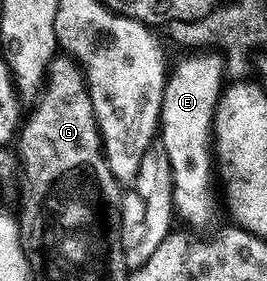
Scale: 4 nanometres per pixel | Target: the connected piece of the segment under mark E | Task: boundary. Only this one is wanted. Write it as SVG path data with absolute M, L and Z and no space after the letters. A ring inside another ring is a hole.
M187 57L170 70L167 85L163 88L163 106L159 112L161 148L169 155L173 187L175 188L175 213L191 225L203 225L211 217L211 175L213 179L212 117L221 94L219 80L223 69L215 57Z

